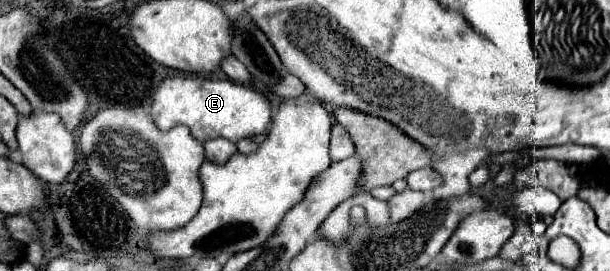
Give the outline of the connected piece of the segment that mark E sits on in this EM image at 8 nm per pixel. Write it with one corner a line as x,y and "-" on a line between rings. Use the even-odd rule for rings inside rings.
195,75
193,77
167,77
153,91
151,117
161,131
167,131
175,125
187,125
191,129
191,135
201,143
205,143
209,139
217,139
217,137
223,137
229,141
239,141
249,135
265,133
265,129
271,121
271,105
263,93
259,93
247,85
235,83
231,79
207,79
207,77
195,77

